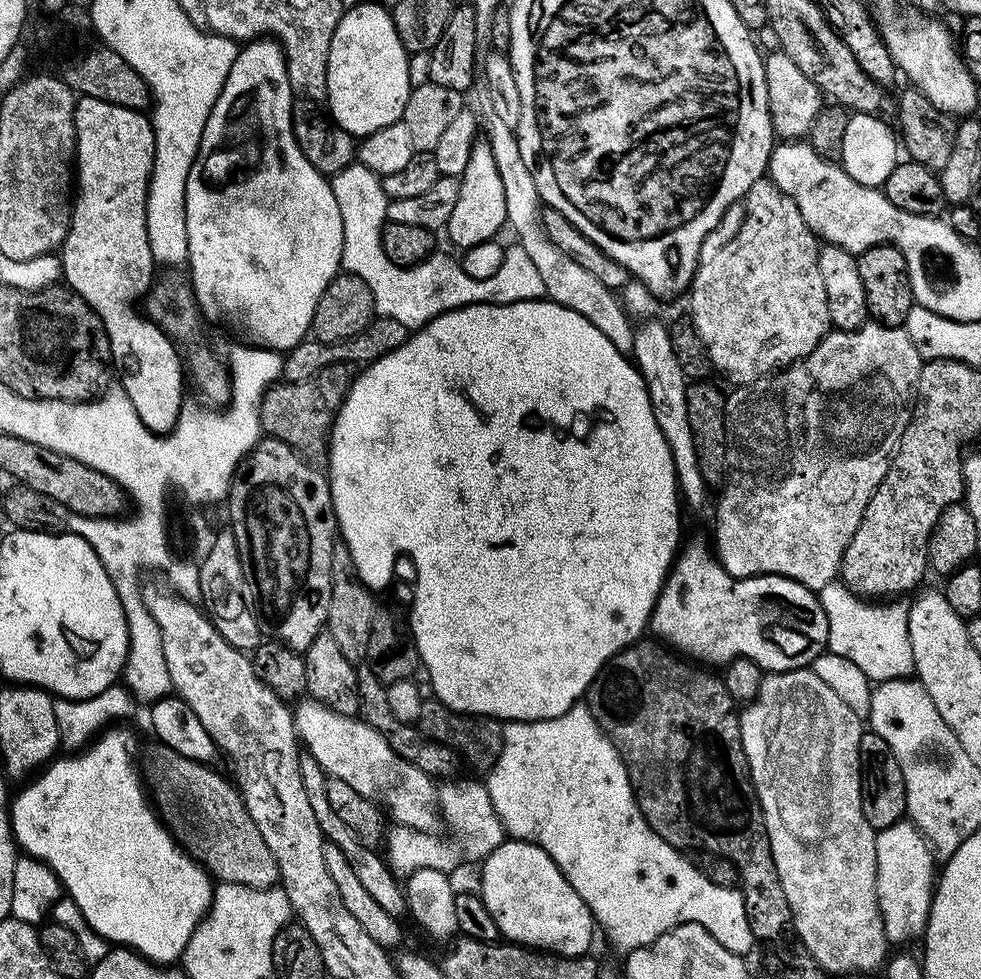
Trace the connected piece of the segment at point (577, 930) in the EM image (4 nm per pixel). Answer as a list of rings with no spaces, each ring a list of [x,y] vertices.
[[[508,838],[479,868],[478,895],[505,941],[561,957],[579,957],[589,951],[594,929],[592,912],[578,898],[578,890],[566,882],[562,870],[558,870],[546,850],[525,840]]]

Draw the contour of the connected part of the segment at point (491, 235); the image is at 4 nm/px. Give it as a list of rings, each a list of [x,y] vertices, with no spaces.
[[[487,139],[473,140],[470,162],[466,162],[466,170],[458,179],[458,202],[450,213],[446,229],[449,242],[457,244],[457,249],[463,250],[470,246],[478,246],[478,242],[497,239],[501,235],[500,227],[508,224],[506,190],[502,187],[502,178],[498,175],[498,166],[494,163],[494,154]]]

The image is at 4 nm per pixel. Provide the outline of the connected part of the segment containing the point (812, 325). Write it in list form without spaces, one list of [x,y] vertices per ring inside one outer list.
[[[762,178],[758,182],[754,182],[754,186],[750,186],[742,207],[744,207],[744,221],[741,222],[736,237],[733,240],[726,241],[720,248],[715,248],[712,242],[705,242],[700,251],[700,261],[690,285],[690,297],[692,296],[690,319],[692,325],[696,327],[698,338],[702,338],[702,342],[710,354],[713,369],[717,373],[721,372],[726,379],[733,380],[731,383],[736,386],[749,384],[760,376],[769,375],[781,368],[788,367],[789,364],[796,363],[802,358],[806,358],[806,354],[810,354],[818,346],[820,339],[830,330],[828,311],[826,310],[826,286],[822,283],[822,273],[818,270],[818,254],[821,245],[818,243],[816,233],[811,232],[806,226],[798,206],[777,184],[773,184],[771,179]]]

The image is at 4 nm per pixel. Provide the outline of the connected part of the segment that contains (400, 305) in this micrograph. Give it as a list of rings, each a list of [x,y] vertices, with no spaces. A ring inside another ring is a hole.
[[[354,162],[331,177],[338,214],[342,214],[342,258],[340,267],[370,286],[376,310],[402,322],[409,330],[420,328],[438,318],[443,312],[464,308],[468,304],[509,304],[523,300],[539,300],[544,296],[542,278],[534,261],[519,246],[504,249],[502,266],[490,278],[470,278],[462,270],[459,259],[433,254],[412,268],[402,268],[390,262],[382,250],[382,230],[388,220],[388,196],[384,193],[382,177],[366,166]]]

